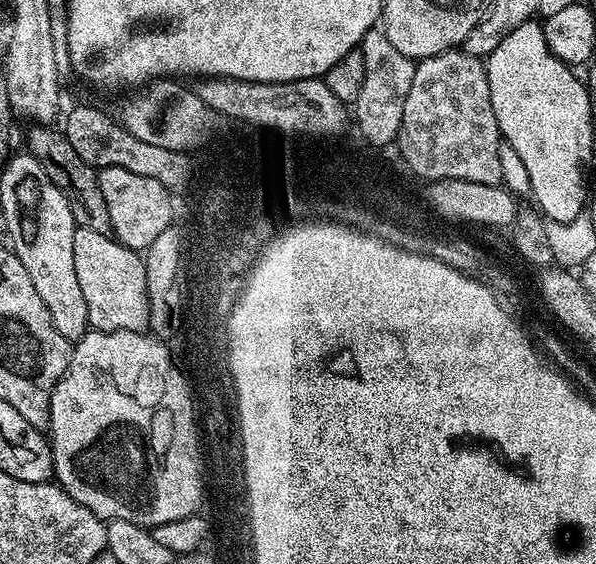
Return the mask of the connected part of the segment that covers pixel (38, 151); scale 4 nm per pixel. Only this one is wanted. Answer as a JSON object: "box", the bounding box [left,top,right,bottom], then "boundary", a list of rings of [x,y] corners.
{"box":[27,126,110,234],"boundary":[[[35,126],[32,129],[27,138],[27,144],[31,147],[28,148],[30,155],[41,162],[41,170],[49,174],[49,182],[53,182],[57,190],[66,192],[69,210],[73,210],[76,225],[85,230],[97,230],[97,234],[110,233],[109,210],[105,210],[105,198],[101,198],[97,169],[77,155],[77,150],[73,150],[69,138],[60,129],[59,132],[55,126]]]}

